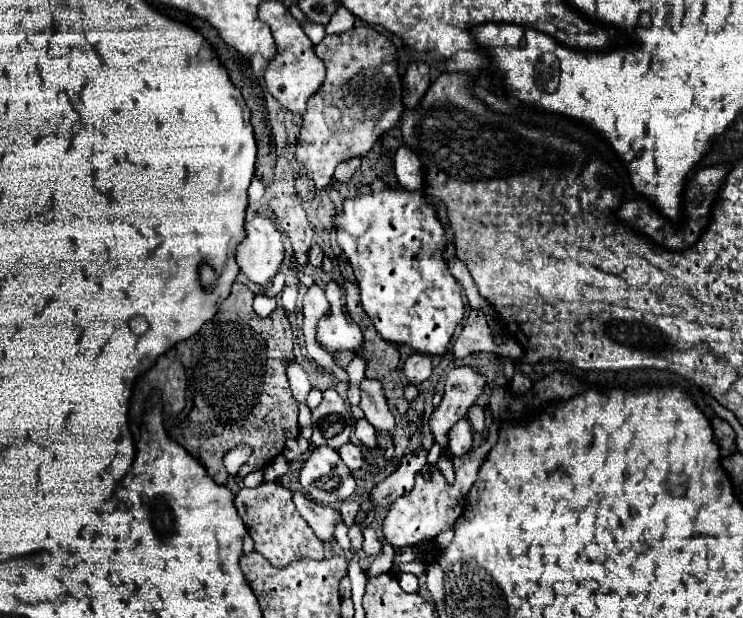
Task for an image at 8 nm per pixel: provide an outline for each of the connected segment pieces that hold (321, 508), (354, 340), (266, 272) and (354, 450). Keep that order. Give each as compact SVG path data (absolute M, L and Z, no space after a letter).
M301 492L293 494L293 502L297 506L297 512L309 522L309 526L313 528L315 536L323 542L323 544L333 544L335 542L335 528L337 524L343 522L343 516L339 510L313 502L311 498L307 498Z
M331 280L325 286L325 296L329 300L329 314L325 314L317 322L317 344L327 350L329 354L335 352L359 352L363 346L363 334L357 324L351 324L347 320L345 312L345 302L343 302L343 290L339 282Z
M255 216L245 224L247 238L237 248L241 272L255 284L269 284L283 262L283 242L269 218Z
M347 442L345 446L339 448L339 456L341 460L349 466L349 470L359 470L363 466L363 454L361 454L361 448Z

